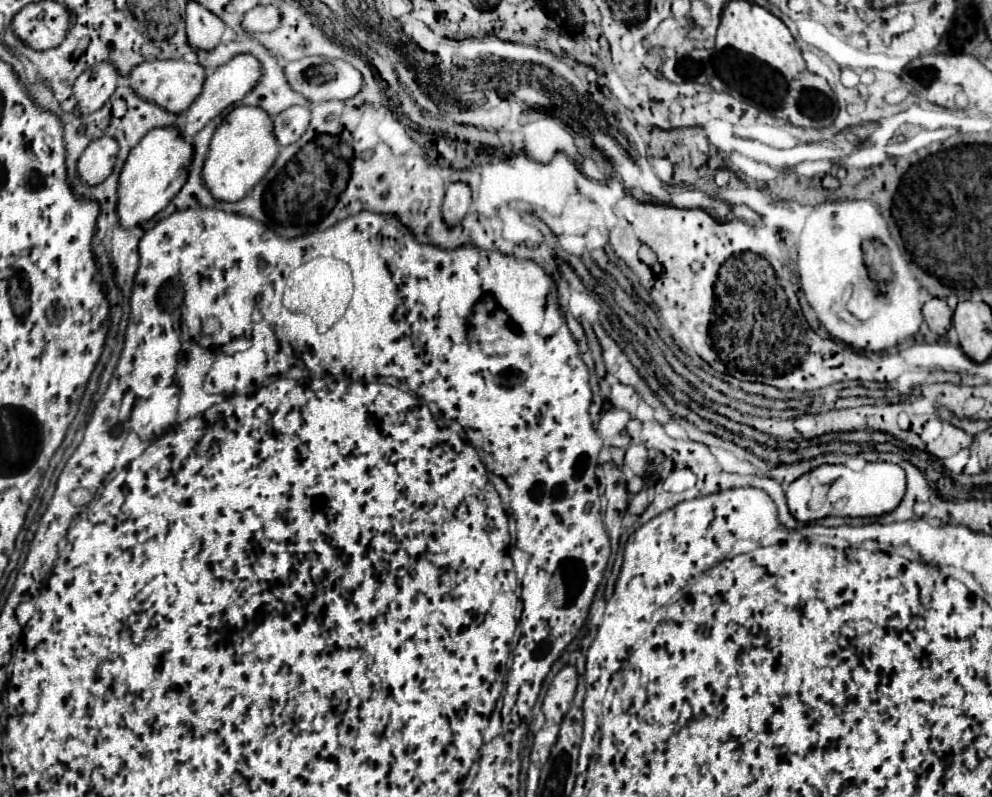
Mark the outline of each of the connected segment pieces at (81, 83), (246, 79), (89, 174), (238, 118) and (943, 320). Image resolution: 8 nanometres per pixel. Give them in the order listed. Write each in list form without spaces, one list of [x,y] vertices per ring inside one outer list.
[[[98,63],[86,69],[74,81],[72,87],[80,113],[88,115],[98,111],[114,93],[116,81],[118,81],[118,69],[112,63]]]
[[[240,53],[236,57],[232,57],[228,63],[208,71],[206,75],[206,81],[204,81],[204,89],[200,93],[200,97],[190,105],[190,109],[186,111],[186,117],[184,117],[184,125],[182,125],[182,135],[186,139],[190,139],[194,133],[198,133],[208,121],[212,121],[214,117],[218,117],[226,107],[230,107],[232,103],[238,103],[242,101],[254,87],[256,83],[260,81],[262,77],[262,65],[260,61],[250,55],[250,53]]]
[[[112,137],[94,139],[78,161],[78,175],[88,185],[102,183],[114,167],[118,155],[118,143]]]
[[[238,105],[226,115],[226,119],[212,137],[210,153],[202,169],[204,183],[216,199],[220,201],[244,199],[254,189],[254,185],[258,185],[262,177],[270,171],[280,153],[272,129],[274,129],[272,119],[260,107]]]
[[[932,297],[930,301],[924,303],[922,313],[924,313],[924,321],[928,323],[928,327],[930,327],[932,333],[944,335],[948,331],[950,321],[952,321],[952,309],[946,305],[944,299]]]

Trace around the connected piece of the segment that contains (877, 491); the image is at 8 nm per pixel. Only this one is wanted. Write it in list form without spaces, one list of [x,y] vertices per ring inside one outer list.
[[[874,461],[860,471],[852,471],[846,465],[818,465],[792,481],[786,489],[788,509],[800,523],[818,521],[822,517],[880,517],[898,507],[906,493],[906,473],[900,465]]]

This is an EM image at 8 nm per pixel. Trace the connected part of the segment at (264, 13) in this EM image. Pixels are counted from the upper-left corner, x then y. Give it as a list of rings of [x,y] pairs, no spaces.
[[[254,7],[252,11],[246,13],[242,25],[248,31],[274,31],[276,21],[278,19],[272,15],[272,11],[268,7]]]

